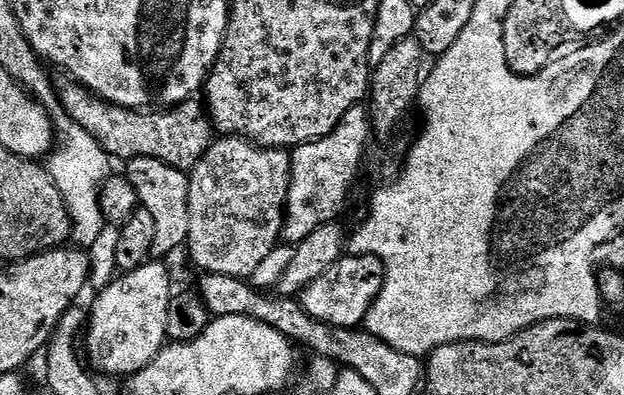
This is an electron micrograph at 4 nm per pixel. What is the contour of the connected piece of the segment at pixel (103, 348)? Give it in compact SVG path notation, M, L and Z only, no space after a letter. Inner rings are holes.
M148 261L143 267L138 267L132 271L120 274L120 279L115 279L99 296L95 299L95 304L89 307L89 326L85 331L85 338L87 337L87 351L91 354L91 359L95 362L95 367L99 371L104 371L107 375L124 375L124 377L130 377L136 375L141 369L145 369L145 365L149 365L157 357L157 353L162 351L165 344L168 342L167 330L165 329L165 321L169 318L169 301L173 294L173 288L171 288L171 275L167 272L167 267L163 261Z

